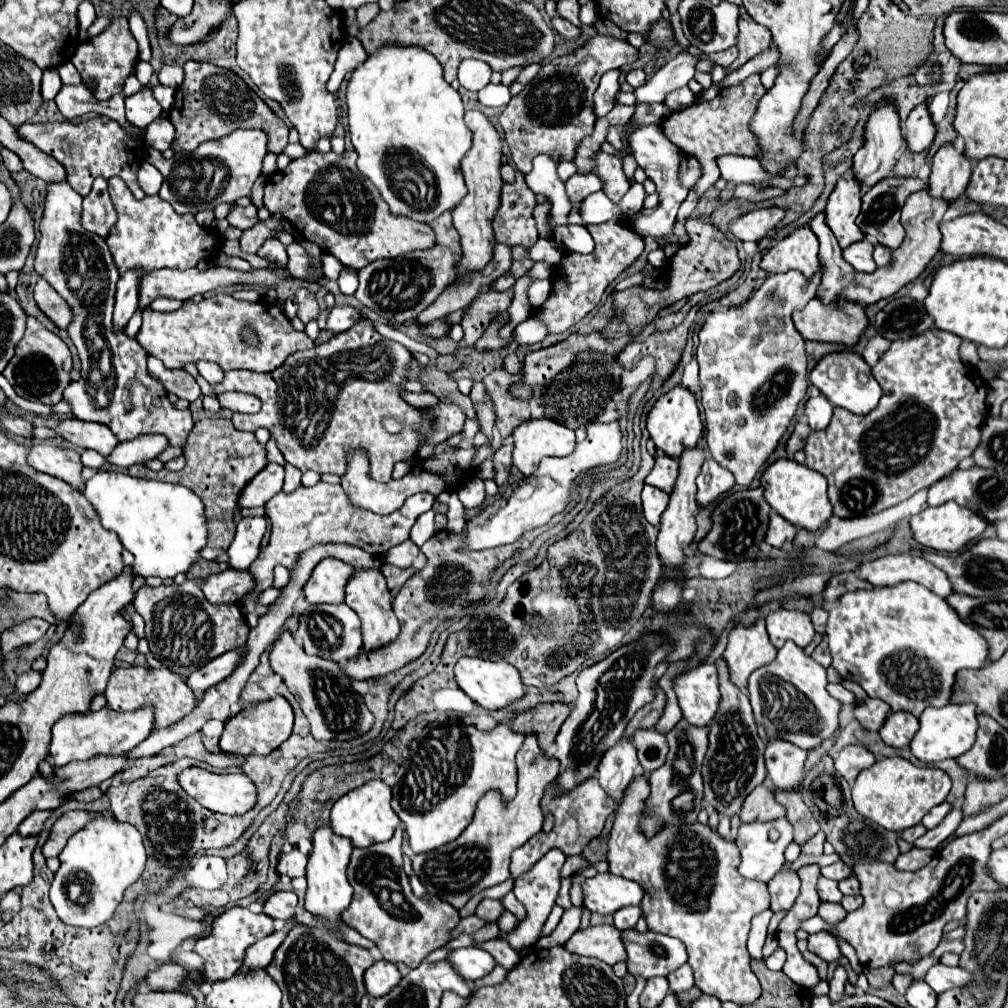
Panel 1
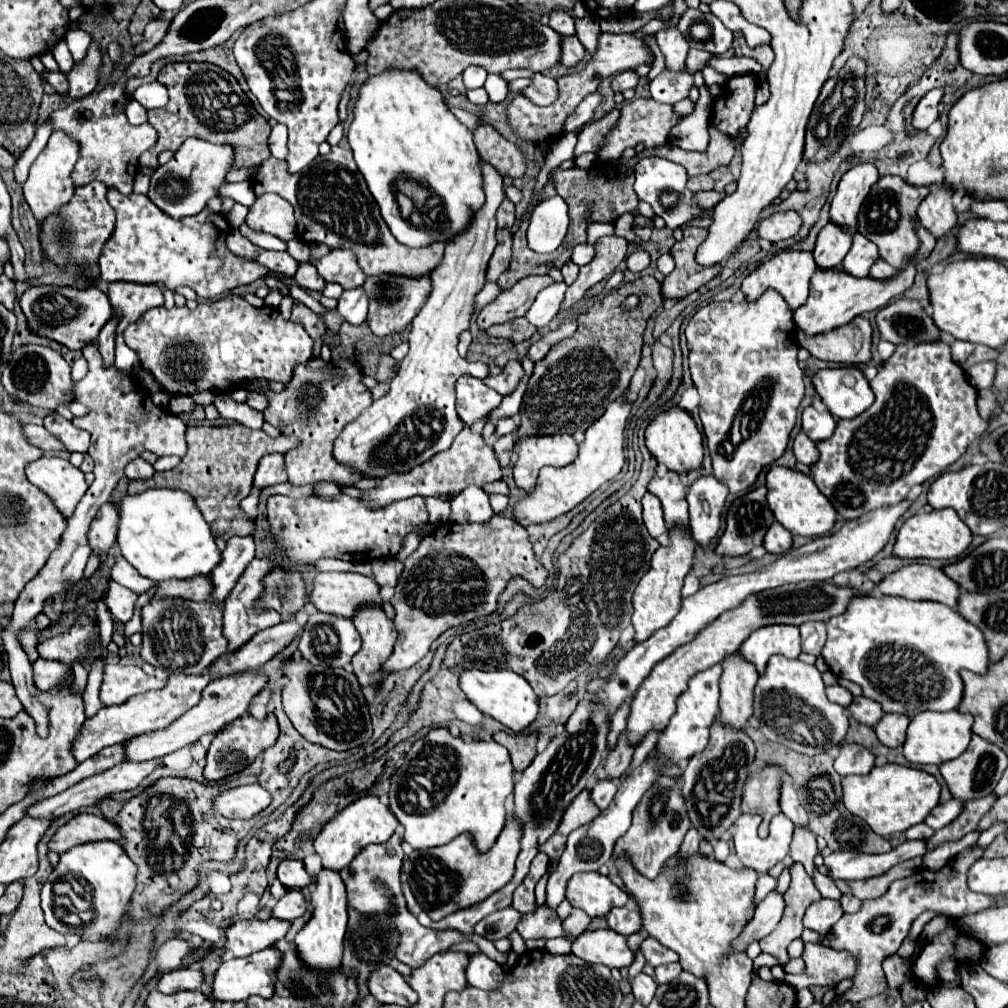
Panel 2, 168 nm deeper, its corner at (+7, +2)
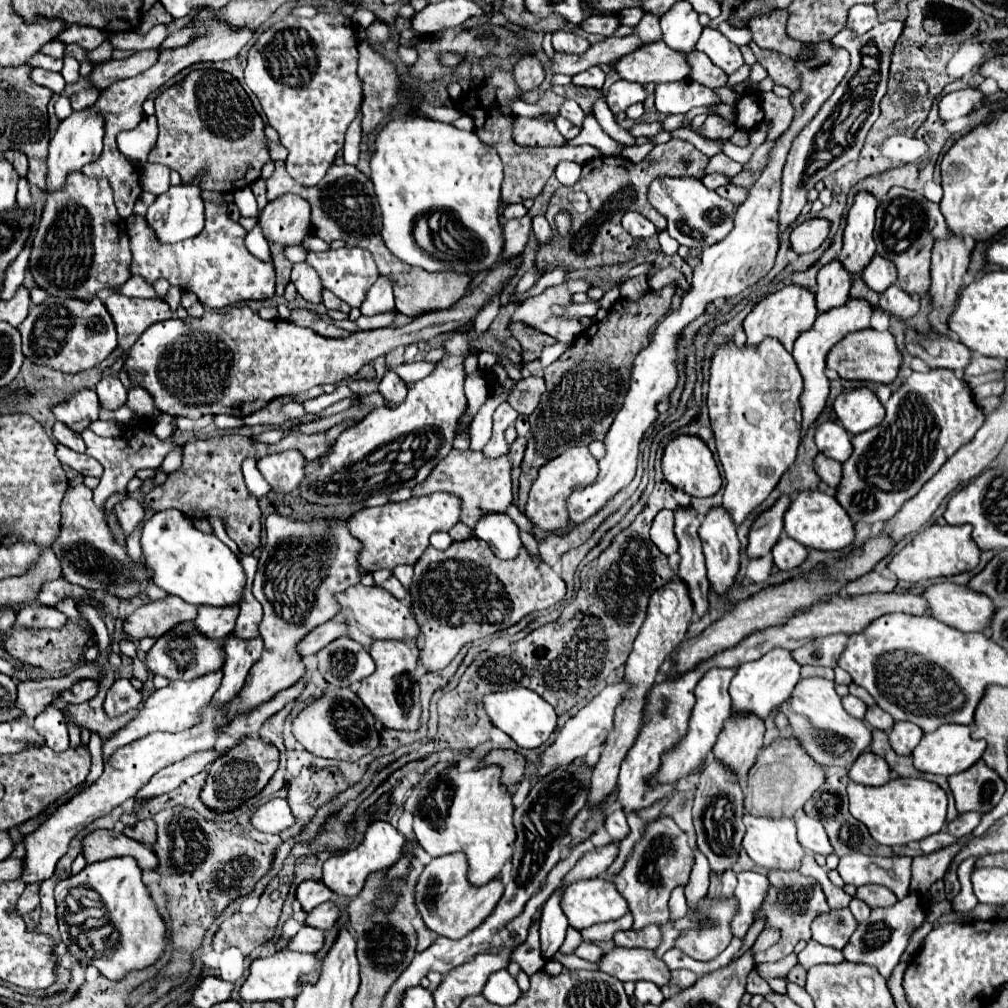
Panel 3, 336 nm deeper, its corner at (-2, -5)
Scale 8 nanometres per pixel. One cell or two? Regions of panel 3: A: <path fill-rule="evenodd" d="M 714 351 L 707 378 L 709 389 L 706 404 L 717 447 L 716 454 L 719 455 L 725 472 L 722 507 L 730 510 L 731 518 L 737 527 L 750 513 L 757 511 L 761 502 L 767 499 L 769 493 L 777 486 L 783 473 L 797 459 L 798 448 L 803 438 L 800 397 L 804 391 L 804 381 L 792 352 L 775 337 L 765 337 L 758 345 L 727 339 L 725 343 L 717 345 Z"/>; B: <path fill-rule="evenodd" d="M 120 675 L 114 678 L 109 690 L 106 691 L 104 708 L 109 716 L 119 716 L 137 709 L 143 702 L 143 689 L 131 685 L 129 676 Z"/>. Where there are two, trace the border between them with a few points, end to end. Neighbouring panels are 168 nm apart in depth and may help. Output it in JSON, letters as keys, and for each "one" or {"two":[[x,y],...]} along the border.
{"A":"one","B":"one"}

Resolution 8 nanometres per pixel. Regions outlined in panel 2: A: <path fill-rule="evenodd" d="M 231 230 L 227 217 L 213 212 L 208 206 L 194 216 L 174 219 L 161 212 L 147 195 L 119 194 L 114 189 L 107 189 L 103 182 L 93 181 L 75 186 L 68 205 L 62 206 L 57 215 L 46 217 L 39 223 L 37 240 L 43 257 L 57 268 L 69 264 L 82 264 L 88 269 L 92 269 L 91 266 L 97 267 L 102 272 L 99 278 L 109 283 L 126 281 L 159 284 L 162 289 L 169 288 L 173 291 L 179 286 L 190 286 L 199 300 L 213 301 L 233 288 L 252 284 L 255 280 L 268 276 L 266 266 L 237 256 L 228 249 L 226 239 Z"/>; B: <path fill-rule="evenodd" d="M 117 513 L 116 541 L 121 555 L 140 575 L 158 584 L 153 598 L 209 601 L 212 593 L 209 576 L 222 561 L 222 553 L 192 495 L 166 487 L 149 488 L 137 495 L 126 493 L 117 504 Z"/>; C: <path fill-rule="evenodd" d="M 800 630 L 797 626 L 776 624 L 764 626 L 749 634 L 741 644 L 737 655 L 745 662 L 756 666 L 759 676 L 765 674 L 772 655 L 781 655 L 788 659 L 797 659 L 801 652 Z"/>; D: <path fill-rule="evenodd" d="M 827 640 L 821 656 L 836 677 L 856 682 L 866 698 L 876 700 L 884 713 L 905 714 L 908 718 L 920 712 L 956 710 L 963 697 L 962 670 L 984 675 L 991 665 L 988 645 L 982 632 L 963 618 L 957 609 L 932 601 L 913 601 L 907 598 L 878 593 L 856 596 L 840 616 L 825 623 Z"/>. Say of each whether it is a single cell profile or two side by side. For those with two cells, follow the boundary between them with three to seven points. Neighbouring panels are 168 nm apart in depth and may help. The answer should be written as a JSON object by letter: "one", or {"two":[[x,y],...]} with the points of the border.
{"A":{"two":[[108,189],[106,197],[114,212],[114,228],[99,253],[97,267]]},"B":{"two":[[208,577],[204,575],[185,579],[169,578],[157,583]]},"C":"one","D":"one"}

